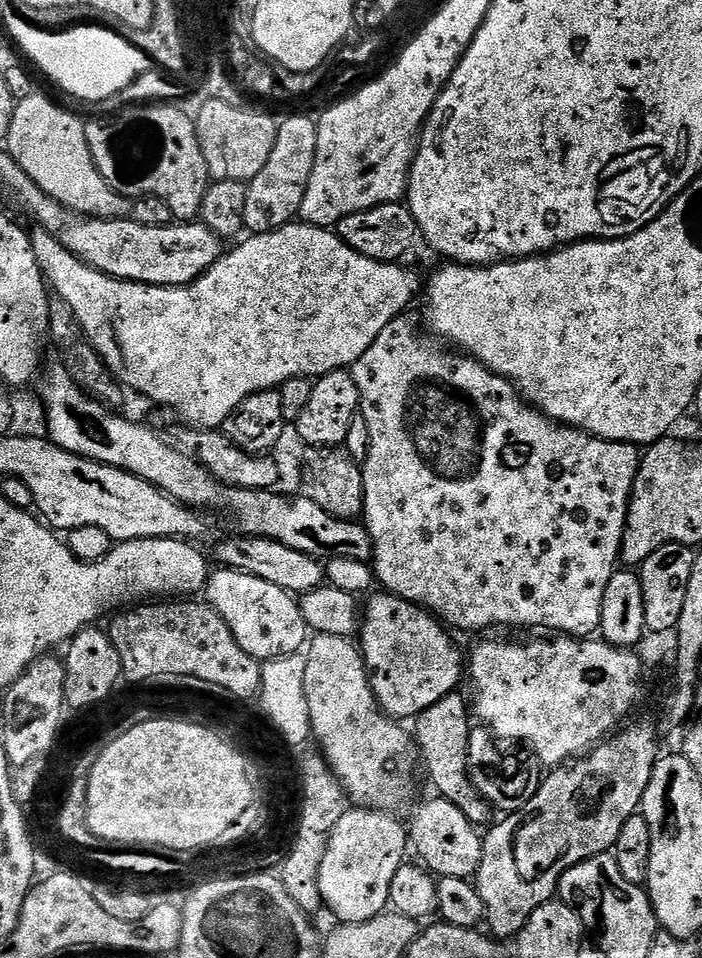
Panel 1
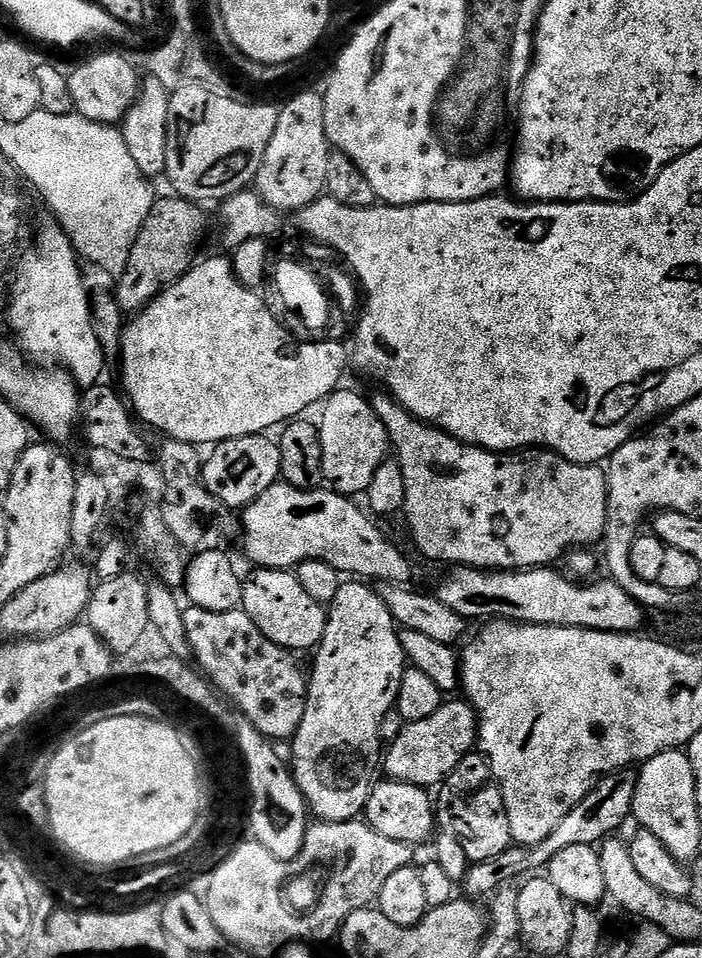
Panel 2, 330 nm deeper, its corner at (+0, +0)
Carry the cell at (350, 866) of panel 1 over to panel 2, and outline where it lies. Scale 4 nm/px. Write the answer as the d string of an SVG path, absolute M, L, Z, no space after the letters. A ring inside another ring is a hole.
M463 698L457 700L449 699L440 705L430 718L422 718L422 722L413 724L405 723L404 729L392 740L392 745L387 745L386 751L382 756L382 768L385 768L387 775L393 780L401 780L407 784L417 784L419 788L431 789L431 784L440 786L451 774L456 766L462 762L465 755L471 753L478 744L478 721L476 712L471 704Z

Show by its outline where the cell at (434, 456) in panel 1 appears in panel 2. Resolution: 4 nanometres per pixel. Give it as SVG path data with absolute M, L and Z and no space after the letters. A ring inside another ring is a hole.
M384 390L371 397L370 403L374 414L382 418L395 459L402 466L402 478L406 478L402 516L408 519L412 540L426 559L465 568L527 570L555 565L560 555L603 541L608 517L608 478L603 467L575 464L557 452L537 447L498 453L463 444L441 428L411 416Z

